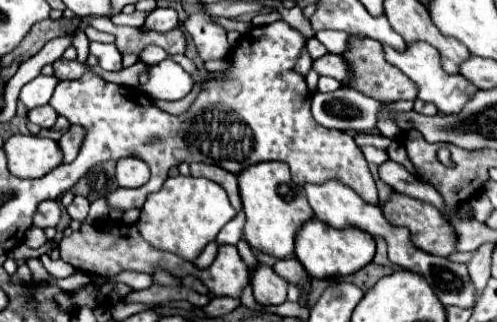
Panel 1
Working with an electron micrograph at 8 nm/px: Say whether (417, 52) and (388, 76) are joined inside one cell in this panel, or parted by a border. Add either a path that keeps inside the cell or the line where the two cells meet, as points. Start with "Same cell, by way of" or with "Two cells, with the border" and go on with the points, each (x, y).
Two cells, with the border (382, 45), (387, 62), (398, 68), (402, 75), (407, 76), (412, 83), (417, 85), (417, 99)

